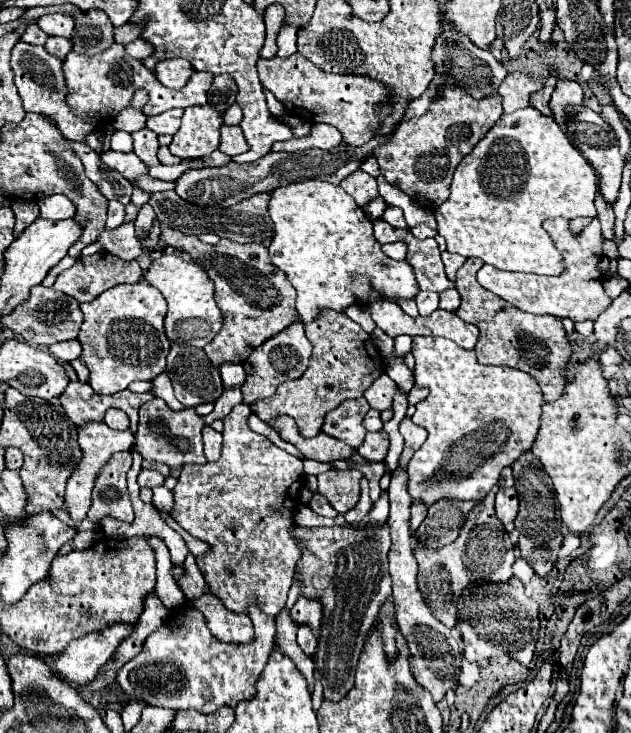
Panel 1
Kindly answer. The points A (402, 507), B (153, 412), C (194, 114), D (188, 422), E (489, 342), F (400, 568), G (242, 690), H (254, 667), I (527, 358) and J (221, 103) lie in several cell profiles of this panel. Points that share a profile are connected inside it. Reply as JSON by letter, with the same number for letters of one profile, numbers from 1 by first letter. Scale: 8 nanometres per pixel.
{"A":1,"B":2,"C":3,"D":2,"E":4,"F":1,"G":5,"H":5,"I":4,"J":6}

